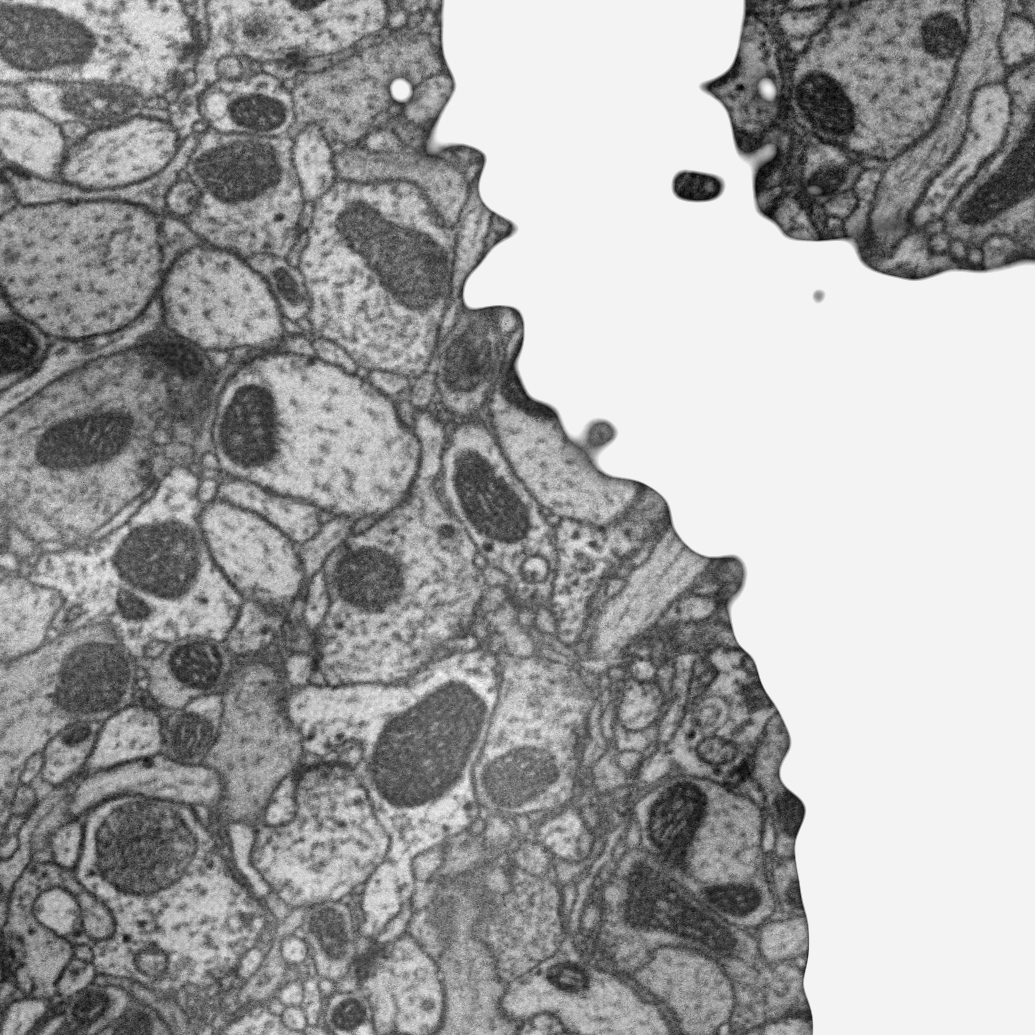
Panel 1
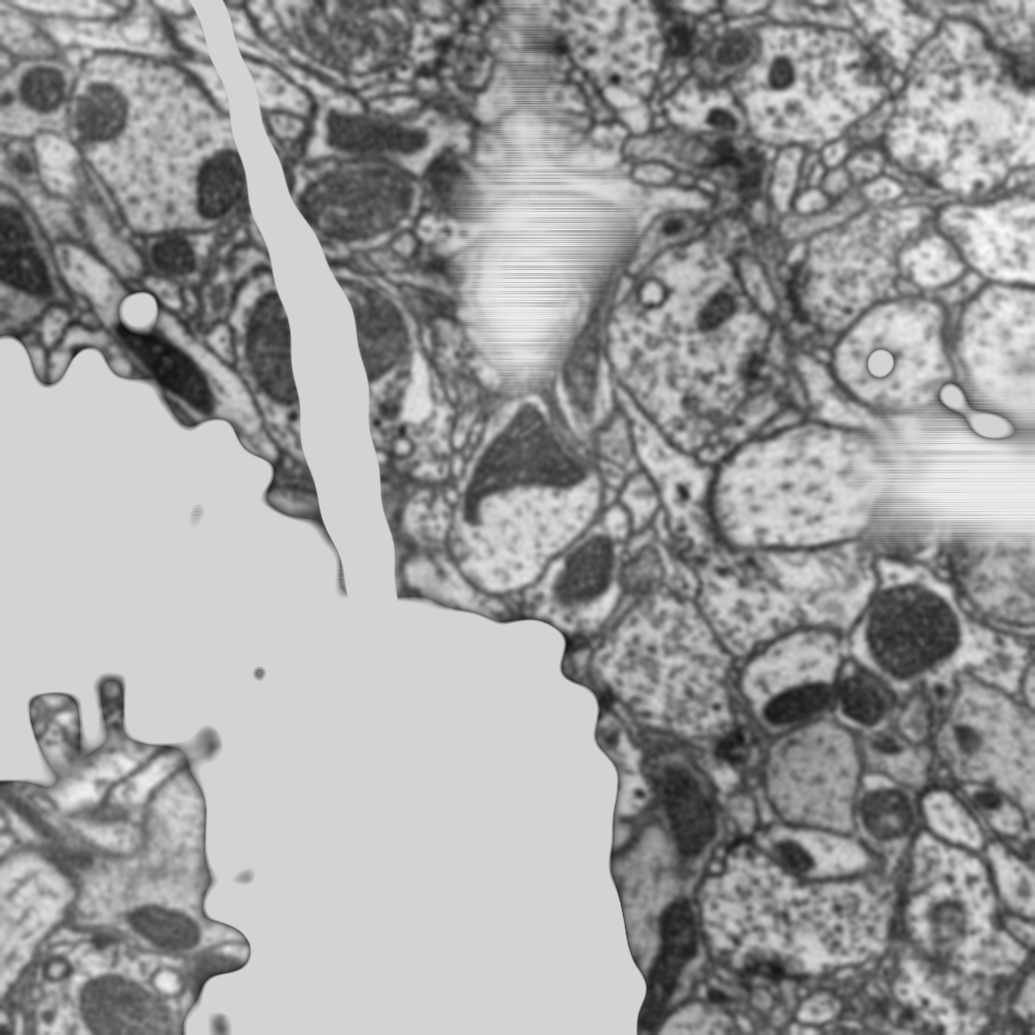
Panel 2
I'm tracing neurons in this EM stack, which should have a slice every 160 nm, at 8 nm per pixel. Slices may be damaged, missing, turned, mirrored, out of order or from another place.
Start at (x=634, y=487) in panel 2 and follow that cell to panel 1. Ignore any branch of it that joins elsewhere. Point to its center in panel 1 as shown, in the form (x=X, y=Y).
(x=397, y=592)

